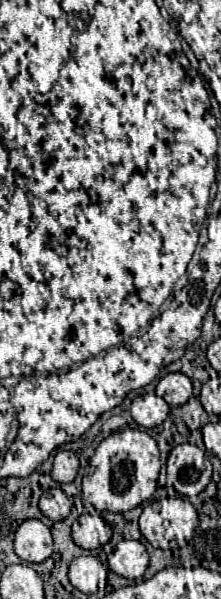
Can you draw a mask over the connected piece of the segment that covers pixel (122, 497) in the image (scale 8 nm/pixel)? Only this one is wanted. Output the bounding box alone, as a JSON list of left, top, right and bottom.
[82,430,160,512]

